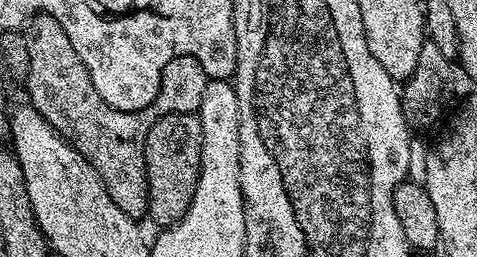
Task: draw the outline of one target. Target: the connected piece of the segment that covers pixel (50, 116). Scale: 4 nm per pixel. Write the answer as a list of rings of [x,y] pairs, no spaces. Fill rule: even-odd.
[[[33,16],[23,29],[30,66],[26,83],[27,99],[32,107],[46,118],[60,137],[72,145],[86,162],[100,175],[114,206],[129,218],[139,221],[148,216],[148,167],[144,161],[144,139],[156,120],[179,112],[199,113],[202,94],[206,94],[209,76],[194,58],[179,56],[170,58],[162,70],[160,93],[156,101],[141,112],[120,112],[94,90],[86,66],[74,54],[66,30],[54,17]]]

